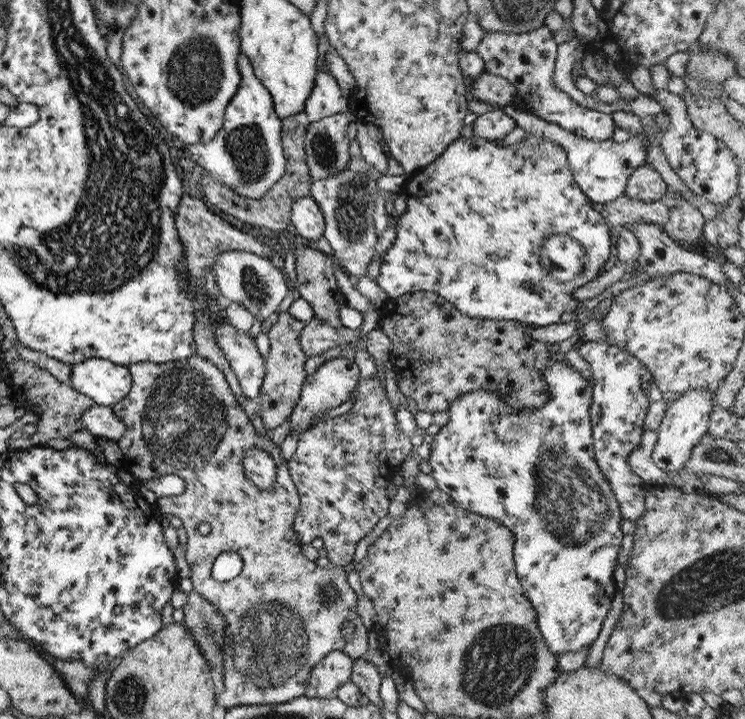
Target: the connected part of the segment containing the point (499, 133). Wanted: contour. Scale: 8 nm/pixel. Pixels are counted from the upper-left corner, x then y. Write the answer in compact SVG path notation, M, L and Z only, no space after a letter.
M501 109L477 116L470 125L475 137L485 138L487 141L503 139L517 127L515 120L504 114Z

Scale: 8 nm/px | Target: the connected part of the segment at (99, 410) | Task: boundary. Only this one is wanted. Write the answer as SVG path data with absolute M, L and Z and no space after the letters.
M92 403L81 420L84 430L115 443L125 434L125 423L116 416L111 407Z

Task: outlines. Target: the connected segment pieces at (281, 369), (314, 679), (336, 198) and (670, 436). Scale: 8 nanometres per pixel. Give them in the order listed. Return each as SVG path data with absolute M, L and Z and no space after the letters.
M287 311L279 312L277 321L268 330L269 352L264 357L264 377L258 392L259 404L258 416L265 429L277 428L290 414L298 401L305 371L303 363L306 355L299 347L299 333L305 322L291 316Z
M342 650L329 651L317 664L314 664L308 672L308 682L303 695L309 698L329 698L339 686L350 682L350 672L353 658Z
M360 155L350 156L348 166L333 176L313 180L310 184L310 197L315 200L323 214L323 238L332 250L334 263L339 264L345 272L355 277L366 274L367 265L372 260L373 246L378 235L373 227L372 211L381 191L375 180L381 173L365 163Z
M693 388L684 392L679 398L667 402L660 425L656 428L657 439L653 445L651 460L661 470L669 472L680 472L690 457L692 448L707 433L708 414L715 406L713 390L704 388Z

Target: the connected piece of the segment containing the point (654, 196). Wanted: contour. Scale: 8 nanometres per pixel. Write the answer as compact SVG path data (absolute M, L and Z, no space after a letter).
M645 162L626 179L624 194L632 199L646 203L660 199L665 193L665 182Z

